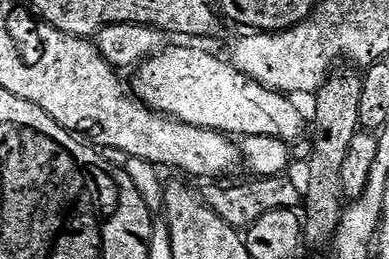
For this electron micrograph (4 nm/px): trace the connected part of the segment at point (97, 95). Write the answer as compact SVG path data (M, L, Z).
M70 35L67 39L55 39L55 43L47 47L47 55L43 55L43 63L35 67L35 83L31 83L31 95L35 95L35 102L32 104L40 107L58 127L78 133L88 140L96 139L91 141L100 148L112 147L113 150L120 151L131 159L149 157L160 168L180 167L199 181L203 181L203 173L205 181L211 181L214 173L229 169L234 164L233 149L224 143L226 134L206 129L193 130L187 123L152 111L128 88L127 92L123 88L122 81L115 75L118 75L116 68L107 63L90 38Z

